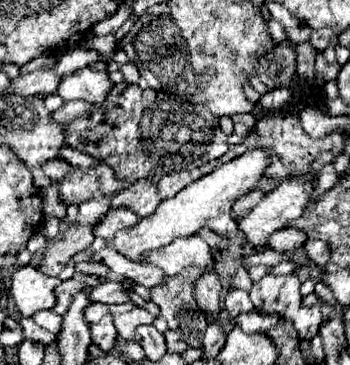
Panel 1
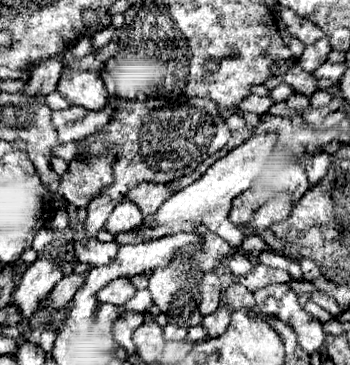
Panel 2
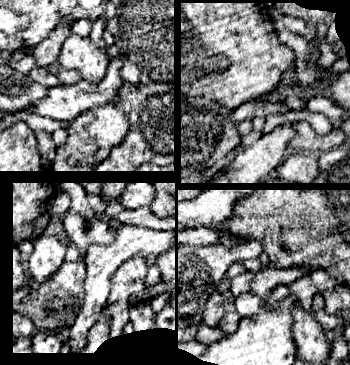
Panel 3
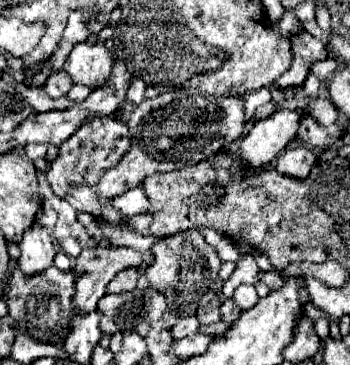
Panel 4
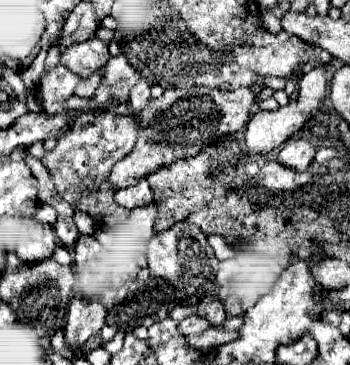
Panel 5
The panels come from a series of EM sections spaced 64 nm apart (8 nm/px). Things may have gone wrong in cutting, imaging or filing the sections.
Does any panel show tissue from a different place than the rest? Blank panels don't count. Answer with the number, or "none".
none

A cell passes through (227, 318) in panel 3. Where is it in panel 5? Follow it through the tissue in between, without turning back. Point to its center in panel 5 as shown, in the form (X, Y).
(233, 308)

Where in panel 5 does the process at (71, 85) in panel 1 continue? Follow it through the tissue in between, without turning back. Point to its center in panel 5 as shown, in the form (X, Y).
(84, 59)

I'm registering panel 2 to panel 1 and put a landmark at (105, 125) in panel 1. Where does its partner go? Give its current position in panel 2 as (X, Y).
(109, 138)

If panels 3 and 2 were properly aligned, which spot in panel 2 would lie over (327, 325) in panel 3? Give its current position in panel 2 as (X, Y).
(319, 317)

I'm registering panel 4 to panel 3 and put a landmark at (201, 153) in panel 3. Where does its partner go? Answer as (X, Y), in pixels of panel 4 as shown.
(199, 147)

